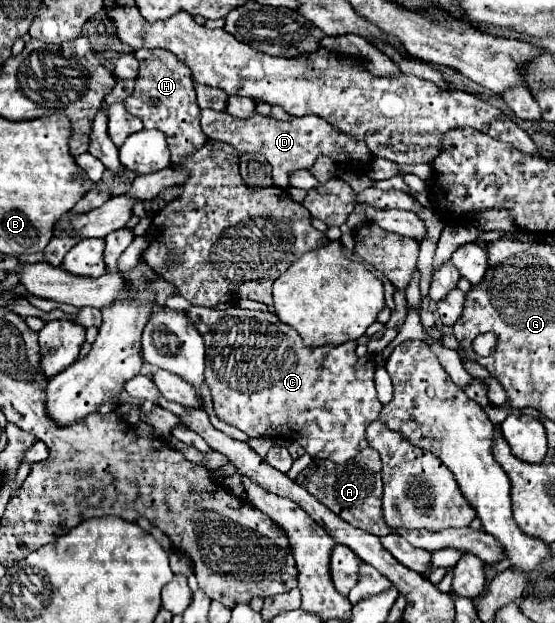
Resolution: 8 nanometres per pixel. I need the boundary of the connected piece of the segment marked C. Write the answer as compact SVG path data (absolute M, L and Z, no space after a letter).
M189 306L185 316L205 340L205 382L211 390L213 408L219 420L243 430L249 438L271 436L297 440L311 458L327 458L337 464L355 458L367 446L365 428L377 418L381 402L373 384L375 360L373 356L357 358L355 342L339 346L305 346L303 338L273 312L243 310L239 306L229 306L225 310Z

